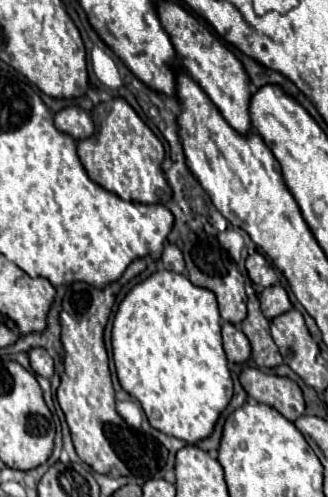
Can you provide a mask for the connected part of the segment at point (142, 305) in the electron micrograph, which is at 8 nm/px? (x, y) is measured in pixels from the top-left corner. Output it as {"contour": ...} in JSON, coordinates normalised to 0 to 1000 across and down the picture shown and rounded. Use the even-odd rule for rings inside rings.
{"contour":[[[482,545],[421,569],[366,610],[348,638],[348,734],[372,783],[384,783],[409,803],[427,807],[470,863],[555,883],[573,895],[591,895],[646,875],[671,831],[707,803],[713,779],[677,702],[671,654],[677,642],[665,630],[659,594],[634,581],[585,573],[573,557],[524,545]]]}

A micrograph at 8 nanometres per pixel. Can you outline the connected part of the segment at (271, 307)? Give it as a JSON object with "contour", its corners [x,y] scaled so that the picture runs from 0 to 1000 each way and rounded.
{"contour":[[[829,573],[829,577],[811,577],[799,590],[793,590],[793,610],[799,610],[799,630],[811,634],[811,642],[835,642],[872,626],[890,622],[890,610],[878,602],[878,590],[860,573]]]}

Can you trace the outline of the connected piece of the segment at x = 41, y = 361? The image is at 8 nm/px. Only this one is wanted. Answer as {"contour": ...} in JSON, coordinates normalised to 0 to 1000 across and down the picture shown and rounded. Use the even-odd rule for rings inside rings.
{"contour":[[[110,698],[110,702],[98,702],[98,706],[85,710],[85,718],[91,718],[91,734],[98,734],[98,742],[104,742],[110,755],[140,759],[140,763],[152,763],[152,759],[165,755],[165,726],[159,726],[159,718],[146,714],[140,702]]]}

